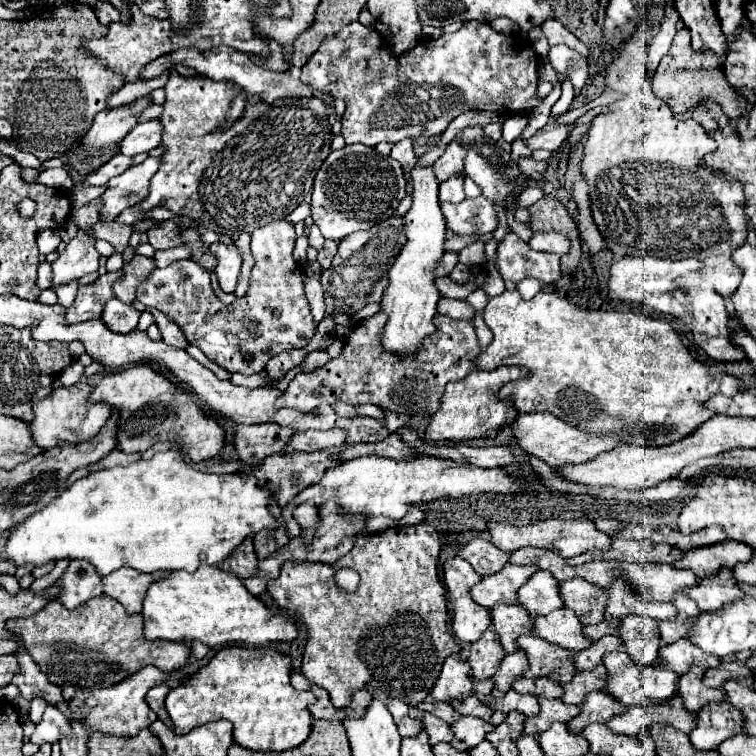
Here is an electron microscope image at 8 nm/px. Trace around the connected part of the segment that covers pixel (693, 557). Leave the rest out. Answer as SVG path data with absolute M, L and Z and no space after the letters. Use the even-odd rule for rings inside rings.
M725 540L709 548L699 548L689 552L685 558L675 562L675 568L689 568L699 578L713 576L713 572L719 572L721 568L735 568L739 562L749 562L753 558L753 548L739 542L739 540Z

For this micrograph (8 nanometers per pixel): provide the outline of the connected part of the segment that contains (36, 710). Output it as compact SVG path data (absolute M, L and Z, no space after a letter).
M33 700L31 702L31 710L29 710L29 718L31 718L31 722L39 722L41 718L43 718L43 712L45 712L45 708L47 708L47 704L43 702L43 700Z

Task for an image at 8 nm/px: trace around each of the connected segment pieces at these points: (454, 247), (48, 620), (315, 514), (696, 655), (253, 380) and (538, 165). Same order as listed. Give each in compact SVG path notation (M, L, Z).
M454 235L445 241L444 250L445 252L452 251L458 253L462 249L475 243L476 241L477 237L475 235L465 235L465 236Z
M109 596L93 598L75 610L65 610L61 602L53 600L29 618L9 620L7 630L23 640L23 646L35 664L41 666L41 670L49 674L49 682L57 686L71 684L79 688L109 688L149 664L163 672L179 670L191 654L191 644L145 640L143 616L127 614L125 608Z
M297 504L297 508L293 510L293 518L301 524L301 536L305 538L305 546L309 546L311 536L315 534L315 528L319 524L319 508L313 508L313 504Z
M677 640L669 646L663 646L659 650L659 660L657 664L661 668L669 668L673 672L685 674L689 672L691 666L703 666L703 668L717 668L719 666L719 658L713 654L705 654L701 652L701 648L697 648L695 644L689 644L689 640Z
M265 372L261 374L253 374L253 376L243 376L243 374L233 374L231 382L237 386L245 386L245 388L259 388L259 386L269 386L269 384L277 384L279 380L269 380L269 376L265 376Z
M523 158L519 160L519 168L521 172L525 172L525 176L529 176L531 180L541 180L543 172L547 168L547 162L535 162L531 158Z

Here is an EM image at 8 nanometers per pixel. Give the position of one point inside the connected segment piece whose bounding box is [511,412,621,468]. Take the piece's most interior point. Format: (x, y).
(543, 435)

